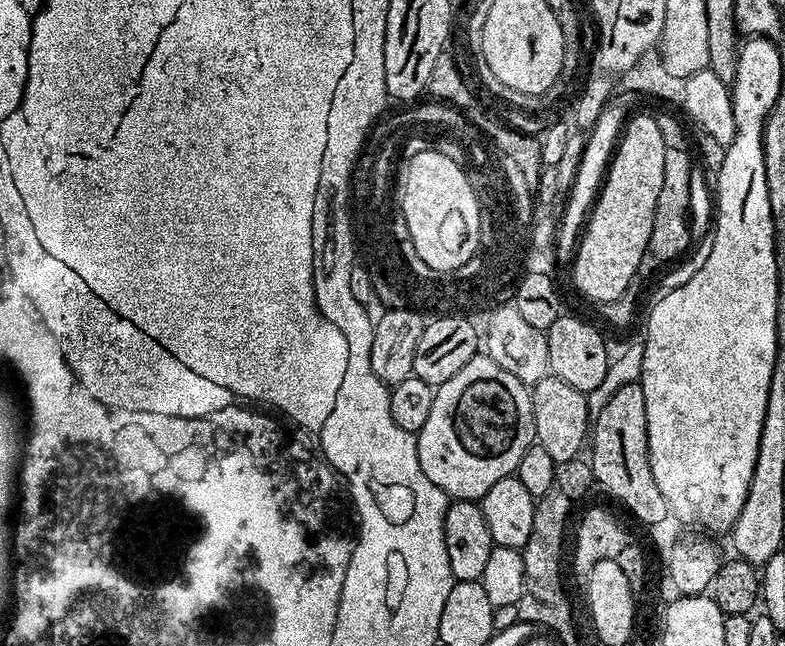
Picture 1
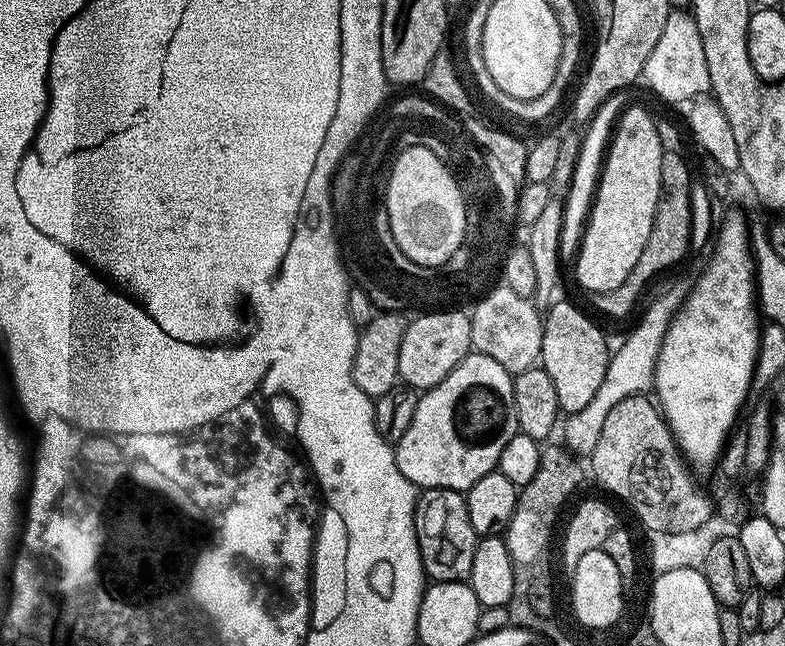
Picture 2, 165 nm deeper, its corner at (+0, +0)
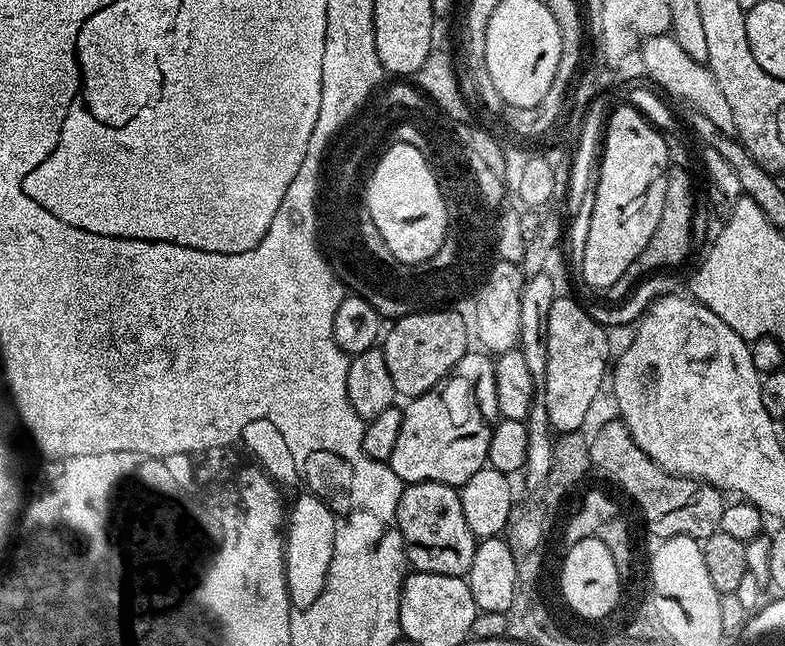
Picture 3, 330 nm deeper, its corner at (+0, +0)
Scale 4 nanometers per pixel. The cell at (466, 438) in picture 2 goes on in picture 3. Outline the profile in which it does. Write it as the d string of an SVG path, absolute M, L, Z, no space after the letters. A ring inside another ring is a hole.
M469 350L456 363L447 378L430 391L407 401L408 408L403 409L402 430L398 430L398 442L394 442L394 454L390 461L394 474L398 474L400 480L408 484L433 480L439 484L459 486L474 478L474 474L478 474L478 470L487 465L493 425L490 420L488 424L484 416L497 415L493 363L491 355L480 350Z

